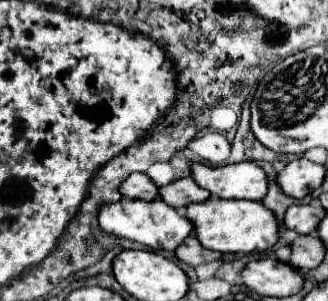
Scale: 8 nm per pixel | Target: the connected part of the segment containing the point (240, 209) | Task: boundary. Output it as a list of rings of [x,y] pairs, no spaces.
[[[210,196],[206,202],[194,202],[186,208],[186,218],[194,224],[194,236],[208,250],[216,250],[222,254],[228,252],[264,252],[270,250],[278,240],[278,222],[276,216],[262,206],[262,202],[254,200],[220,200]]]

